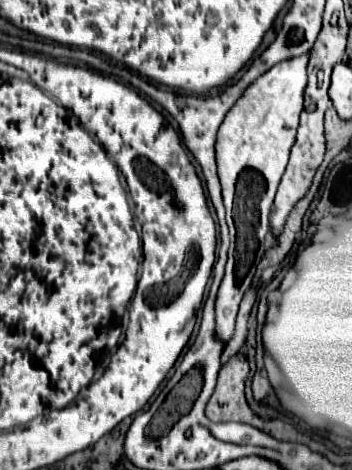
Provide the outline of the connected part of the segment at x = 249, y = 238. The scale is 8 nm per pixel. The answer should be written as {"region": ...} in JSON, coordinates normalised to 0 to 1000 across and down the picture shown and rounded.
{"region":[[[872,115],[821,123],[781,136],[770,149],[759,149],[759,157],[736,162],[645,238],[616,281],[616,357],[645,447],[645,481],[656,494],[651,553],[611,643],[611,719],[634,728],[634,736],[645,736],[645,728],[662,719],[679,647],[753,540],[776,421],[810,366],[821,319],[838,306],[838,277],[861,234],[872,123]]]}

